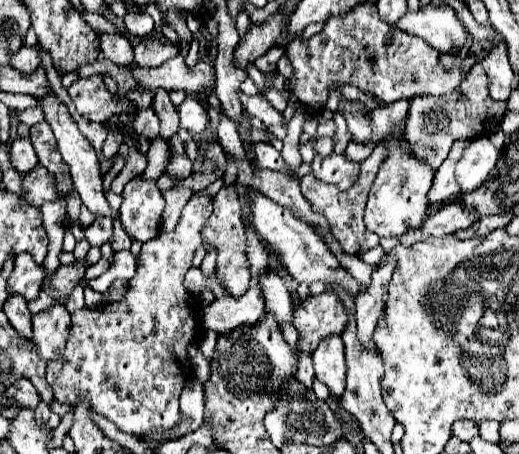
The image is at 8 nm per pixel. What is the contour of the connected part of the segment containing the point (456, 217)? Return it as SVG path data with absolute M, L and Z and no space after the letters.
M454 201L454 203L446 203L440 211L430 215L422 227L410 229L402 237L398 237L398 239L384 239L382 243L384 243L384 249L388 253L396 243L412 245L412 243L416 243L420 239L426 239L430 235L444 237L444 235L450 235L450 233L454 233L458 229L470 227L474 221L478 221L478 217L472 211L466 213L466 209L462 209L462 203Z

